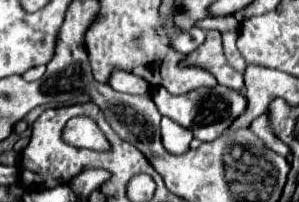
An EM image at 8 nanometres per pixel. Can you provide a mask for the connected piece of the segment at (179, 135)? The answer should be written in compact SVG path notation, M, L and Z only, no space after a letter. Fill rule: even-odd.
M162 116L162 144L170 154L184 154L192 140L192 132L182 128L180 124L172 122L170 118Z

